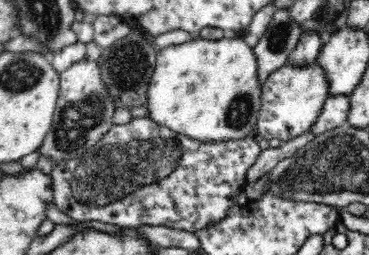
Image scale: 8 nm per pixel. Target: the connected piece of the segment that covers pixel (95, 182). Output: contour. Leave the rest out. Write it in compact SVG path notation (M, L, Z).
M149 117L131 119L124 125L113 125L108 133L90 149L86 149L80 157L70 159L70 161L58 161L54 163L51 171L51 186L53 191L53 203L56 207L66 213L74 221L102 221L102 223L111 223L118 225L123 229L134 229L139 225L152 225L170 227L170 229L181 229L182 231L196 232L204 229L211 223L220 221L226 217L228 210L237 205L236 196L246 185L246 172L252 167L258 155L260 155L260 146L256 136L245 137L238 141L220 141L220 143L200 143L194 141L185 135L180 135L163 125L152 121Z

